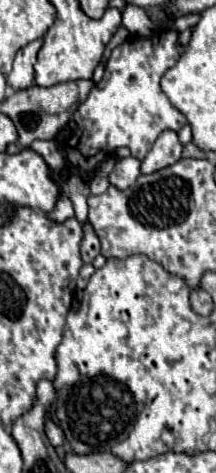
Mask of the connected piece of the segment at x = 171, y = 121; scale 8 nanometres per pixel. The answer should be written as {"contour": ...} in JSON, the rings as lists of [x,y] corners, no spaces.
{"contour":[[[166,30],[152,34],[152,38],[130,38],[112,50],[104,78],[90,90],[86,102],[82,102],[74,114],[80,140],[72,152],[66,152],[66,160],[80,178],[92,180],[100,164],[120,146],[130,148],[132,156],[142,160],[166,128],[178,132],[186,124],[184,114],[170,104],[160,88],[160,78],[184,52],[184,48],[176,44],[176,38],[176,32]]]}

